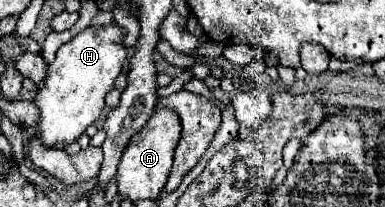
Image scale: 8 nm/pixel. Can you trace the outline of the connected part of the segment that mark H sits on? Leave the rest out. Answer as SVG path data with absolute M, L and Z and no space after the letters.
M116 22L108 26L88 26L58 50L56 60L48 66L44 86L38 88L34 96L34 104L40 108L40 124L34 128L34 134L46 146L64 148L76 142L78 136L98 120L106 94L114 90L114 80L130 58L124 46L124 34L126 30Z

